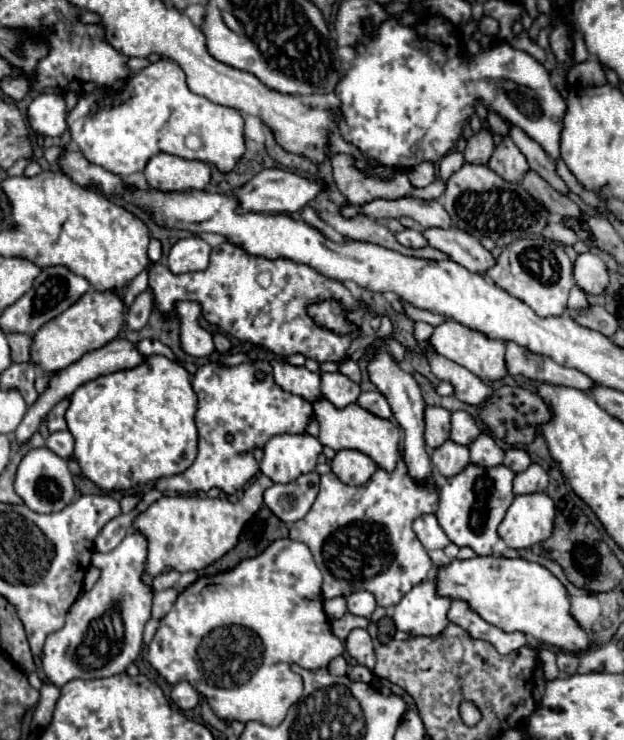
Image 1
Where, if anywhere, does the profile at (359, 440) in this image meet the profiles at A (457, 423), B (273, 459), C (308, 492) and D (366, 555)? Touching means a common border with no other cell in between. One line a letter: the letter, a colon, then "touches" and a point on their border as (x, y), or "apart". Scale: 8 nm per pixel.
A: apart
B: touches (321, 443)
C: apart
D: touches (389, 471)

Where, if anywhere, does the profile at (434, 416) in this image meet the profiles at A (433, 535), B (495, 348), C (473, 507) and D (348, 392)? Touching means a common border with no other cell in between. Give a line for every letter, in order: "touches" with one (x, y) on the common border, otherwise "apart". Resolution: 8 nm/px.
A: apart
B: apart
C: apart
D: apart

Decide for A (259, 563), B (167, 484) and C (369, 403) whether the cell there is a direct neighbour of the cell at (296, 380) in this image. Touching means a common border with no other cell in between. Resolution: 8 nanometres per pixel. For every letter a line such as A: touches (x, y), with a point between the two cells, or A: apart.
A: apart
B: touches (284, 389)
C: apart

